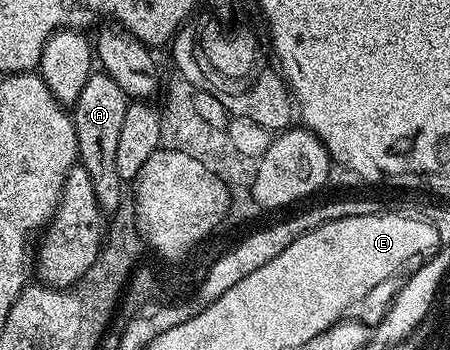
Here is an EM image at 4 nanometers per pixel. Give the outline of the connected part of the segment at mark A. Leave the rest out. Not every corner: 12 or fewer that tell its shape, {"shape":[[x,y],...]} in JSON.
{"shape":[[97,70],[71,106],[77,159],[105,214],[123,203],[115,153],[130,97]]}

